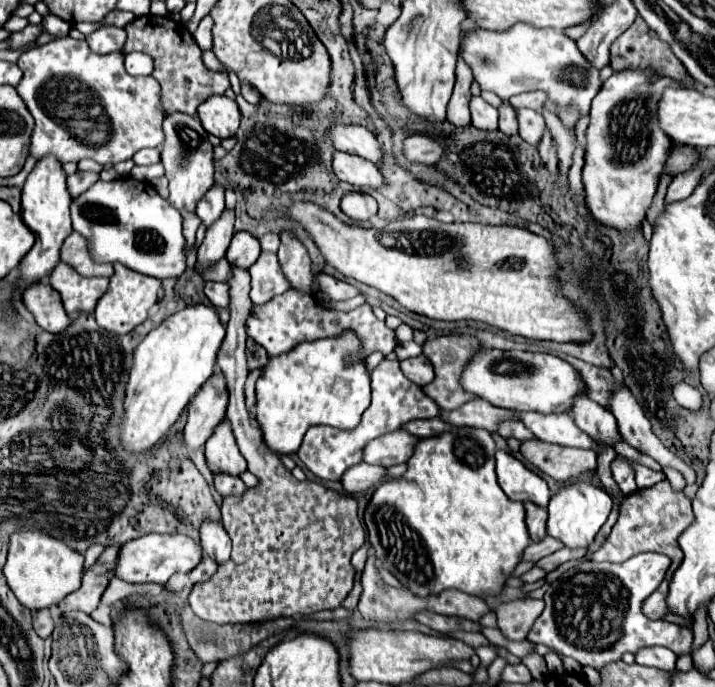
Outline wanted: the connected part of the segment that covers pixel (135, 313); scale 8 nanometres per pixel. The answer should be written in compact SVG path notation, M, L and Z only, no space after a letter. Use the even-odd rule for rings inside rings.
M115 263L115 275L111 277L109 289L97 301L97 307L93 311L97 323L103 329L111 331L111 333L125 335L125 333L133 331L137 325L141 325L147 319L149 309L151 309L151 277L141 275L137 271L131 271L121 263Z

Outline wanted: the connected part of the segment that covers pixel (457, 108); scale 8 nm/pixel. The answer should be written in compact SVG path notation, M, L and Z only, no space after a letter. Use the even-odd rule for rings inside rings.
M459 59L457 63L457 83L449 101L449 109L447 109L447 121L453 127L471 127L471 111L469 111L469 101L471 101L471 69L467 69L467 63L463 63L463 59Z

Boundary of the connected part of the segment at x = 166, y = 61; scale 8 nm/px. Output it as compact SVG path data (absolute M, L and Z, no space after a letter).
M143 15L131 21L127 27L127 41L123 45L123 53L141 51L153 57L155 69L153 77L161 85L161 109L165 115L171 115L175 111L195 115L197 107L211 95L225 95L225 91L231 87L227 73L215 73L209 71L201 59L201 49L197 47L193 35L187 31L185 25L177 23L171 17L155 17L155 15Z

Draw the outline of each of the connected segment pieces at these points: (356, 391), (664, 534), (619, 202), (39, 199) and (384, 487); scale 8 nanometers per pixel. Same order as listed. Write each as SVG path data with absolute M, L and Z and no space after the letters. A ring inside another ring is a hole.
M345 331L339 337L303 341L283 355L269 357L257 379L257 423L271 451L281 455L297 453L303 435L313 425L357 427L371 399L365 359L357 353L361 353L361 339L353 331ZM337 379L345 379L351 385L349 395L341 397L333 391Z
M667 479L659 481L657 485L653 485L649 489L637 489L633 495L627 495L623 499L619 519L613 525L611 535L601 545L601 549L595 551L591 557L593 561L627 561L627 559L631 559L631 555L655 551L655 553L663 553L671 559L671 567L669 567L663 583L643 603L643 615L647 619L661 619L667 613L665 597L667 597L671 573L675 573L675 569L679 567L679 561L683 561L683 553L679 553L677 537L687 525L691 525L693 519L695 517L691 511L691 499L683 491L675 491Z
M613 73L591 103L583 167L585 201L597 223L619 233L639 231L653 203L663 161L673 145L655 121L655 105L663 89L673 83L663 77L651 81L647 73Z
M45 157L43 161L39 161L35 165L35 169L31 171L31 175L27 177L25 187L23 187L21 217L29 225L29 229L35 233L37 243L23 257L23 261L19 265L19 271L21 271L19 285L13 291L17 301L23 301L23 291L25 291L27 285L39 283L59 263L59 253L61 253L63 239L73 231L71 229L71 217L69 217L69 205L71 205L71 197L69 197L67 187L65 187L65 171L59 165L59 161L55 161L55 157Z
M453 427L451 431L419 439L413 447L413 455L407 459L407 471L399 479L383 481L375 489L365 509L365 525L369 543L381 565L419 597L443 589L495 595L505 585L505 575L519 563L519 553L531 543L523 503L513 503L503 489L499 489L495 475L495 441L491 433L471 427Z

